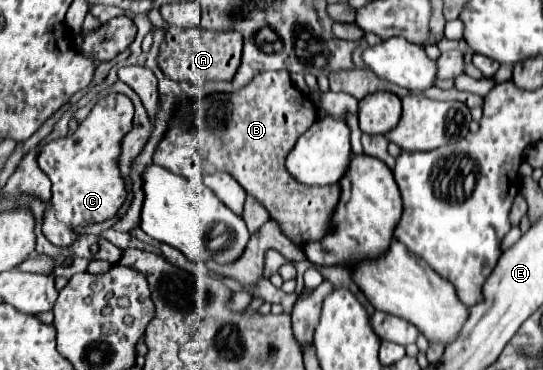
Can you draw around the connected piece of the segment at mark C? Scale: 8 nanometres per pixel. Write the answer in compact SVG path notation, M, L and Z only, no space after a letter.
M108 94L96 102L72 136L48 142L38 154L40 170L52 180L52 198L42 218L42 234L54 246L68 248L78 238L76 228L110 220L126 200L126 184L118 158L122 138L132 130L134 104L124 94Z

